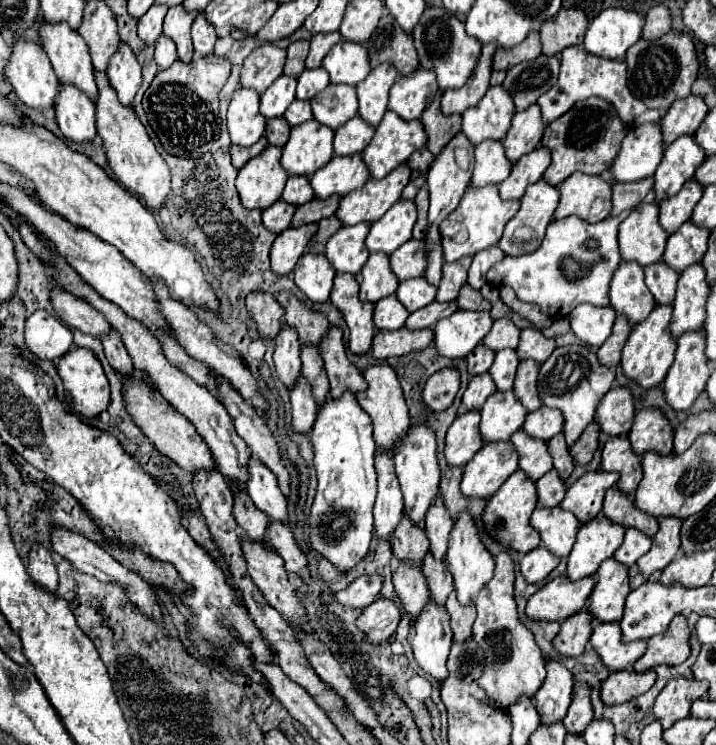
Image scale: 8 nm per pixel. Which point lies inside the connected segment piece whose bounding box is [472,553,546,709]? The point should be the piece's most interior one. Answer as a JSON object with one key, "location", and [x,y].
{"location":[515,668]}

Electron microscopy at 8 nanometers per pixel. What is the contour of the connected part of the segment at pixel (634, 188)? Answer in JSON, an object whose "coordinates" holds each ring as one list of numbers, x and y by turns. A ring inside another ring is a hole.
{"coordinates":[[652,177,642,179,642,181,634,181,634,183,616,183,612,187,612,213,610,217,620,215,626,209,634,209,644,197,646,193,652,189]]}

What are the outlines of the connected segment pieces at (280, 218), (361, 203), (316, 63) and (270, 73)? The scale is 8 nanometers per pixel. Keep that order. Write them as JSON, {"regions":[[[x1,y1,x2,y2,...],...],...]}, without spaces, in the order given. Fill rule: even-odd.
{"regions":[[[278,199,274,205,270,205,268,209,262,211,262,221,264,221,264,227,268,231,278,235,278,233,282,233,284,229,290,227,292,215,294,215,294,207,290,207,288,203]],[[404,163,384,179,370,179,362,189,352,191,340,199,336,217,342,221,342,225,378,221,400,199,400,193,408,185,410,175,412,171]],[[338,31,334,33,318,33,310,39,310,53,306,57,306,67,308,69,316,69,322,65,324,55,332,49,332,45,336,45,342,39,342,35]],[[272,43,260,45,244,61,242,79,240,79,242,87,256,89,258,95,262,95,282,75,284,61,286,61,284,49,280,49]]]}

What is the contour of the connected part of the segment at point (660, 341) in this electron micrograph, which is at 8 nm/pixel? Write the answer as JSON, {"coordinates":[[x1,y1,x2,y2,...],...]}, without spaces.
{"coordinates":[[656,305,646,321,632,327,632,333,622,349,620,365,622,365,624,375,630,381,634,381,636,385,640,385,644,391,660,385,664,381,664,377,668,375,668,369,672,365,676,341,670,335,670,319,672,319,672,307,670,305]]}

